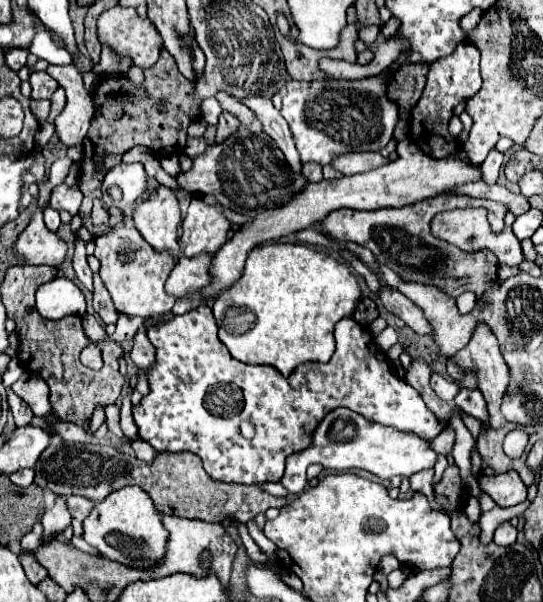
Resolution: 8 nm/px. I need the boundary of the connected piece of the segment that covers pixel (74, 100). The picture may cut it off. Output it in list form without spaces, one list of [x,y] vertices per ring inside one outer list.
[[[48,65],[46,73],[54,77],[60,87],[64,87],[68,103],[64,111],[56,117],[56,133],[60,141],[68,147],[84,141],[92,117],[94,117],[94,99],[84,91],[84,83],[76,65]]]

